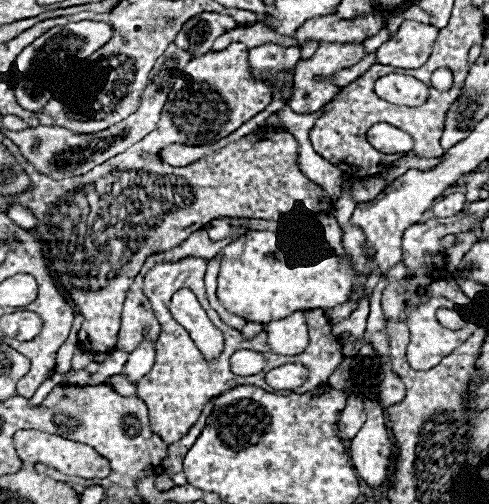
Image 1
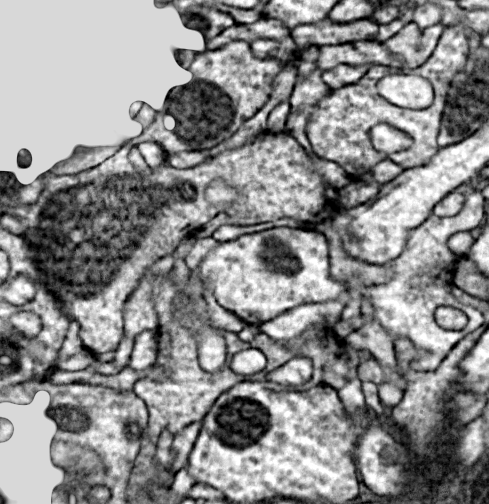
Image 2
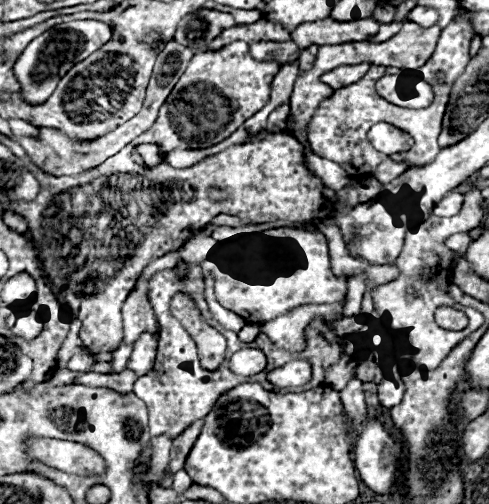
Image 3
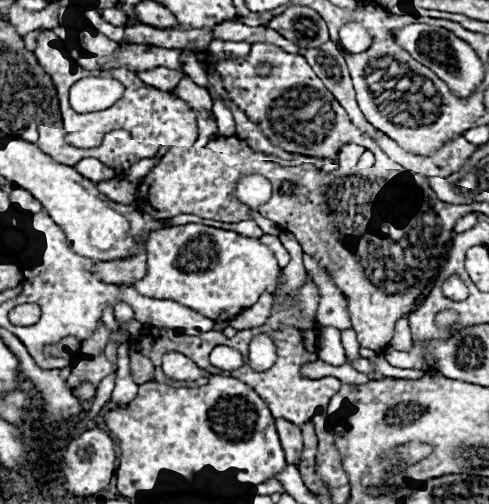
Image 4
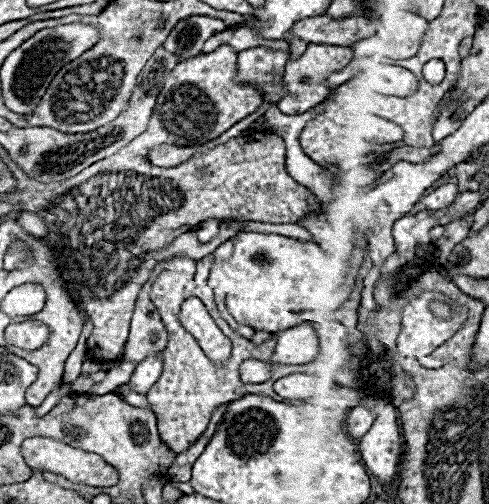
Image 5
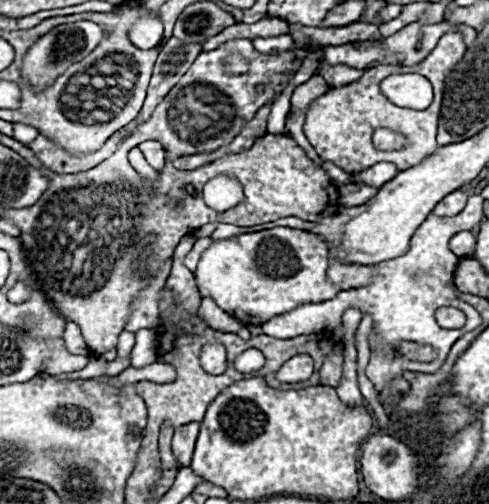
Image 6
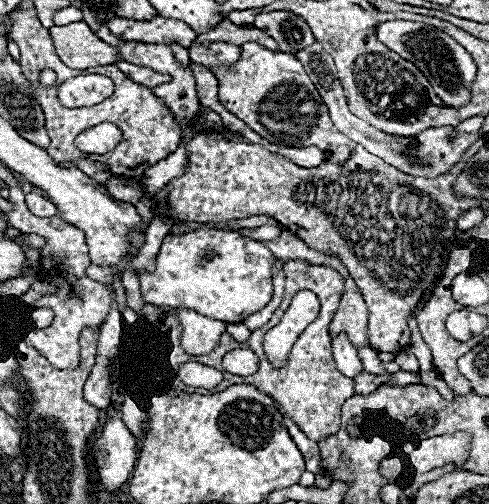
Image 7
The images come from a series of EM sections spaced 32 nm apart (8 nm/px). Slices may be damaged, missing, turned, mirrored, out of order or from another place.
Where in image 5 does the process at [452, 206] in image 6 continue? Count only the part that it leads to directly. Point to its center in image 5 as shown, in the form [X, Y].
[444, 197]

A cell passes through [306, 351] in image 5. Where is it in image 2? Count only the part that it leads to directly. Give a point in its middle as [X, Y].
[286, 329]

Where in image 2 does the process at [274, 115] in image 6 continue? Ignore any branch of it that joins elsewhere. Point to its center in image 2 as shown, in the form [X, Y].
[280, 115]

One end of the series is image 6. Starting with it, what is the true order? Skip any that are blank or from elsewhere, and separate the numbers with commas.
6, 4, 2, 3, 7, 1, 5

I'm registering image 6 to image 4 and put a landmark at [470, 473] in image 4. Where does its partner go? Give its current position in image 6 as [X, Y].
[4, 476]

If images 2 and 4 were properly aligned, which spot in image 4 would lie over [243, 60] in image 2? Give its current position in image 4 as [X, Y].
[259, 63]

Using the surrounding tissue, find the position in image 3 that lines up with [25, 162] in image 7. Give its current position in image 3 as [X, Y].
[463, 162]

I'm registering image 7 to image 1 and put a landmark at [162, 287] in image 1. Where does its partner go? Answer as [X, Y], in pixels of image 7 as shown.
[326, 287]

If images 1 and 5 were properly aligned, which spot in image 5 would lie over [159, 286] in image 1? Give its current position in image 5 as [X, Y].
[168, 295]

